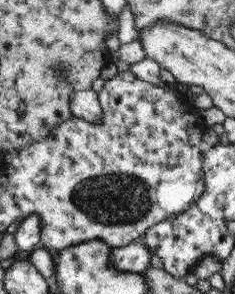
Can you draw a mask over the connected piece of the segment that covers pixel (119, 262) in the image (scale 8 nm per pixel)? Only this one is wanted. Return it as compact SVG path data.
M141 235L127 246L111 247L111 257L110 266L120 272L144 273L150 266L151 251L145 245L144 235Z

